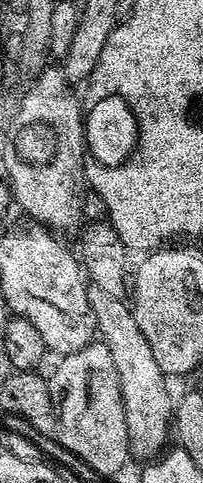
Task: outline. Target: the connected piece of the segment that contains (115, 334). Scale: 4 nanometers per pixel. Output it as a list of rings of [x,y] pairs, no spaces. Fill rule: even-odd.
[[[89,283],[87,287],[90,310],[95,315],[101,341],[109,348],[115,364],[117,386],[121,390],[125,410],[130,453],[135,459],[153,459],[165,449],[172,430],[174,398],[168,392],[167,379],[138,328],[129,301],[114,294],[106,294],[106,290],[101,290],[93,283]]]

